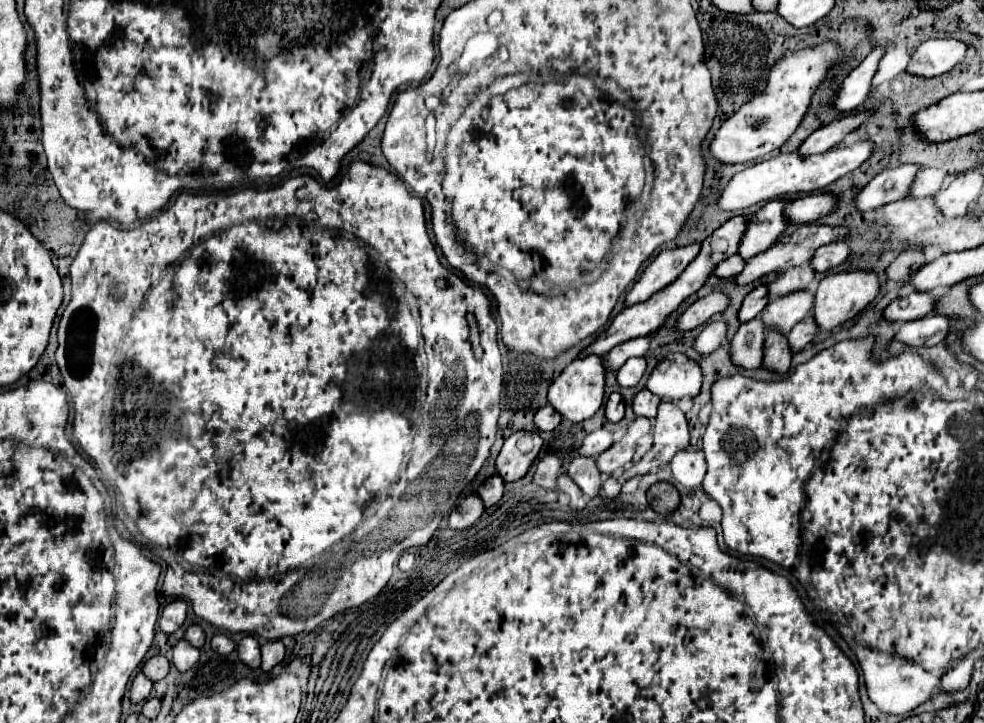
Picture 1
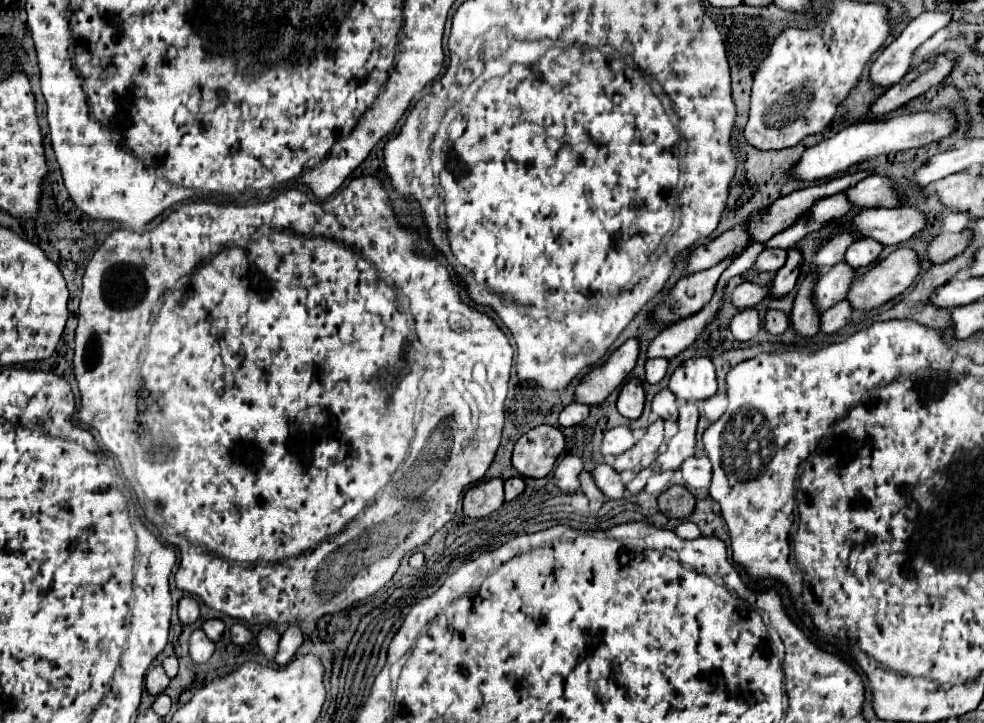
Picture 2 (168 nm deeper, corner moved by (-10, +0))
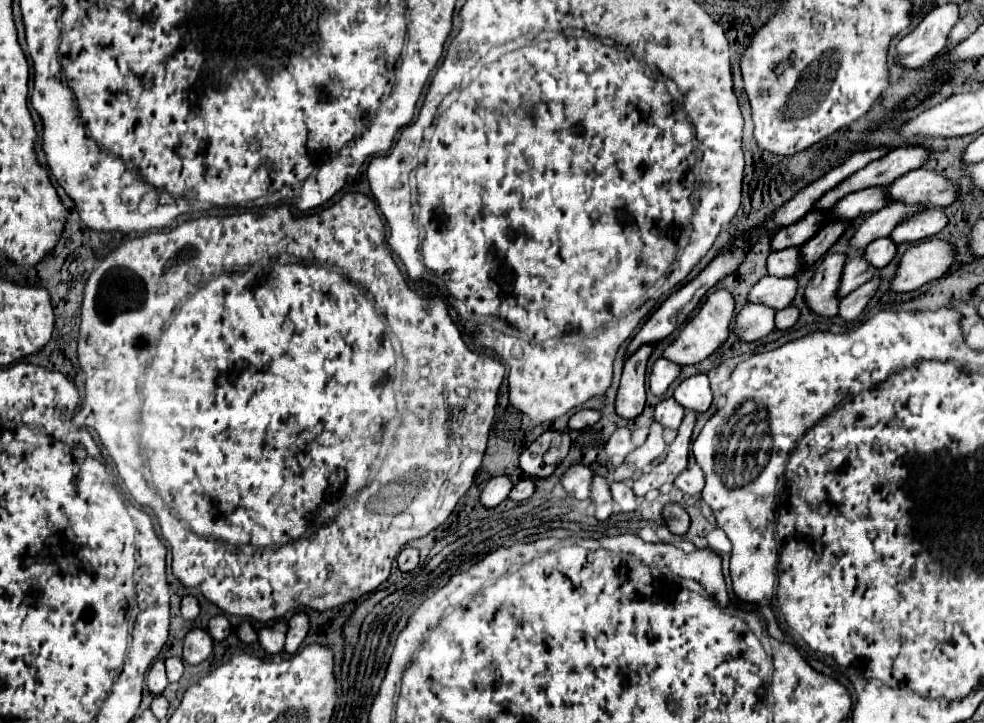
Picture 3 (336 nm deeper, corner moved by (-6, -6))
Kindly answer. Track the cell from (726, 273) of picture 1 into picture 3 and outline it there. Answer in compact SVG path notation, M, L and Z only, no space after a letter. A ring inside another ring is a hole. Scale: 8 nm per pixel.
M788 248L788 250L778 250L768 256L768 274L772 276L796 276L804 268L804 262L800 258L798 248Z

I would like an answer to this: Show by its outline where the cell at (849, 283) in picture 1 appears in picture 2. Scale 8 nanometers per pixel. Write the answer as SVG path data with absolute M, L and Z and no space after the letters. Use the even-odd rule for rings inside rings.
M898 248L890 256L880 260L876 266L872 266L868 272L856 276L852 280L852 286L850 286L848 294L846 294L846 300L850 302L852 310L870 312L870 310L878 308L878 306L882 306L884 302L900 296L914 282L918 270L920 270L920 262L918 262L916 252L908 250L908 248Z

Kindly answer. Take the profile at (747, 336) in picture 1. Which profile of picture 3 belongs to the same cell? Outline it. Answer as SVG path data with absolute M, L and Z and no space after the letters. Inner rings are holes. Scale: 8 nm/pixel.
M788 306L788 308L780 310L780 312L776 312L776 328L786 330L786 328L794 326L798 316L800 316L800 310L796 306Z

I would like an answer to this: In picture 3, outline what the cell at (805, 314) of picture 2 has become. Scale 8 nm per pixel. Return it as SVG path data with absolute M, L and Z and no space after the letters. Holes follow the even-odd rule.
M828 254L818 264L814 278L806 286L806 302L820 316L836 316L838 314L838 284L842 276L842 268L846 264L846 254Z

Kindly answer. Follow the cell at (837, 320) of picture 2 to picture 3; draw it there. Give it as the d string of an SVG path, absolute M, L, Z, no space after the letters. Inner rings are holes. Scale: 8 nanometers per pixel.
M874 278L866 284L862 284L860 288L856 288L854 292L850 292L848 296L844 296L840 300L840 316L844 320L854 320L856 316L860 316L860 312L866 308L870 298L876 294L878 286L880 286L880 278Z

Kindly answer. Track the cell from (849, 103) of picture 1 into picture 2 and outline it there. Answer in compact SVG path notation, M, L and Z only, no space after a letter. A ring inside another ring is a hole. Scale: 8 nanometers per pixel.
M924 12L918 18L914 18L904 28L904 32L892 44L888 44L876 58L876 62L870 66L870 82L882 88L900 82L914 60L912 52L924 40L928 40L932 34L944 28L950 20L950 14L944 12Z

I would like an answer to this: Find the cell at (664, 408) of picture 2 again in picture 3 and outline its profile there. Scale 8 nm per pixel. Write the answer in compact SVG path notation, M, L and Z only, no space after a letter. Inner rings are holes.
M666 398L656 406L656 414L654 414L656 422L660 422L666 428L678 430L682 418L684 418L684 408L674 400L674 398Z

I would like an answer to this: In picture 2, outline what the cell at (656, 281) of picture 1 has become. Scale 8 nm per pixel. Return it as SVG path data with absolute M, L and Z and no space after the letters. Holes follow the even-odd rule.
M738 224L732 230L720 234L718 238L714 238L712 242L692 248L688 258L686 258L684 270L688 274L700 272L700 270L708 270L708 268L716 266L720 260L724 260L726 256L740 254L746 244L748 244L746 224Z

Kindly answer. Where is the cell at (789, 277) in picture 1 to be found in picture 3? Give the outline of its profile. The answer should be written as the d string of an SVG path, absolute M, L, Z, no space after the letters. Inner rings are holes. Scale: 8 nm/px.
M892 204L886 206L874 214L870 214L864 224L854 232L850 246L854 248L864 248L868 246L872 240L882 238L882 236L890 236L892 228L896 228L896 224L900 220L908 220L908 216L912 216L912 212L920 212L922 208L906 208L906 204Z

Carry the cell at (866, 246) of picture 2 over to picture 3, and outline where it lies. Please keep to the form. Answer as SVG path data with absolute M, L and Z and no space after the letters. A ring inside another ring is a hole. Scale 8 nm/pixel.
M880 238L880 240L874 240L872 244L866 246L864 258L876 268L884 268L886 264L890 264L894 260L896 252L898 252L898 246L896 246L894 240Z

